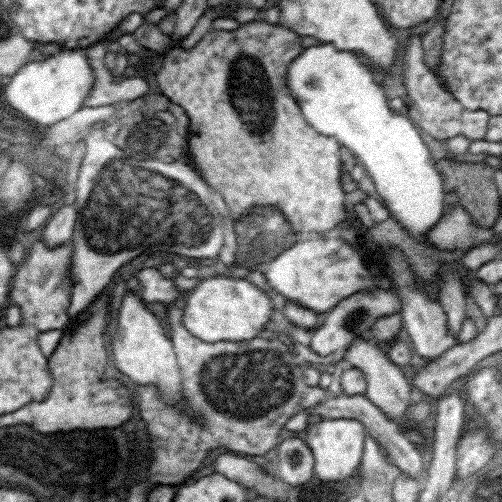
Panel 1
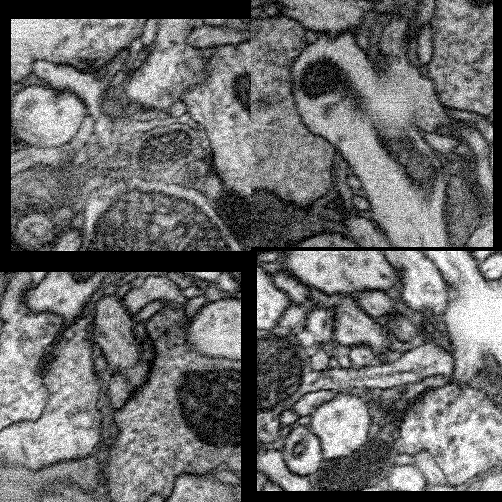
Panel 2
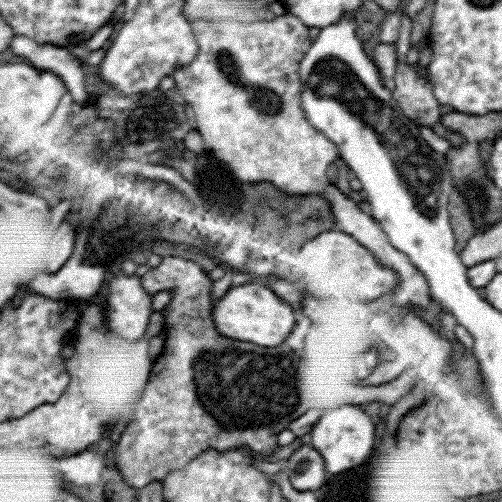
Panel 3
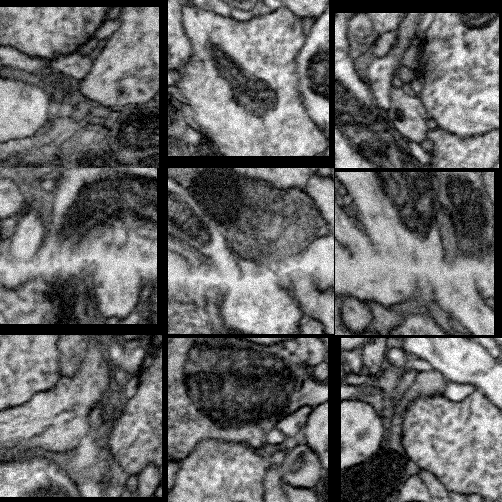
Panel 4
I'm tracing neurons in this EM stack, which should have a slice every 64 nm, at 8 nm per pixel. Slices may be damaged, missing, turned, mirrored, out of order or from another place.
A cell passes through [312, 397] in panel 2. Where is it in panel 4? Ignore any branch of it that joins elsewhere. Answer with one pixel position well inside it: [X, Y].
[293, 423]

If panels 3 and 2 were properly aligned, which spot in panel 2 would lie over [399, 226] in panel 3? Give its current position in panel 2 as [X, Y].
[398, 227]

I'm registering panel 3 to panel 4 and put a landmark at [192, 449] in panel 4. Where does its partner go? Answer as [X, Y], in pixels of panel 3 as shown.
[197, 451]

